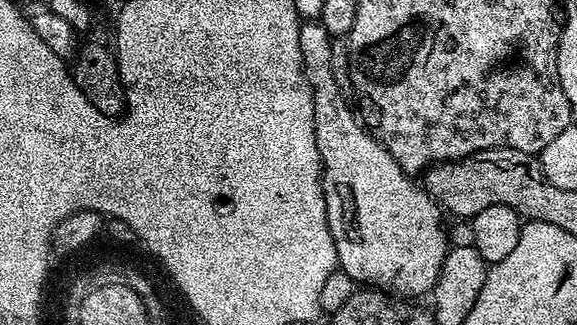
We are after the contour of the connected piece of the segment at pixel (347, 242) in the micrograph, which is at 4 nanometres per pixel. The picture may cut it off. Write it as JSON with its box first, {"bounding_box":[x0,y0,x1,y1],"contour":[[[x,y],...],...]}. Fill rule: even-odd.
{"bounding_box":[298,20,448,298],"contour":[[[307,20],[299,23],[298,37],[300,38],[300,62],[304,70],[304,78],[308,82],[308,86],[312,90],[312,106],[314,107],[314,137],[316,138],[316,150],[322,159],[322,197],[324,198],[324,206],[326,207],[326,221],[328,222],[328,230],[332,234],[332,242],[336,246],[336,254],[338,255],[338,268],[343,272],[347,272],[359,285],[377,288],[379,292],[389,292],[392,296],[399,298],[422,298],[425,294],[433,293],[434,283],[440,274],[440,266],[444,262],[448,251],[448,232],[442,228],[442,216],[437,204],[435,204],[430,193],[426,191],[421,183],[413,184],[411,177],[396,162],[396,158],[392,158],[392,154],[388,154],[388,150],[384,150],[384,146],[370,135],[365,124],[356,115],[355,109],[346,105],[346,94],[339,87],[336,78],[332,75],[332,38],[328,34],[328,30],[324,30],[324,26],[317,20]]]}

